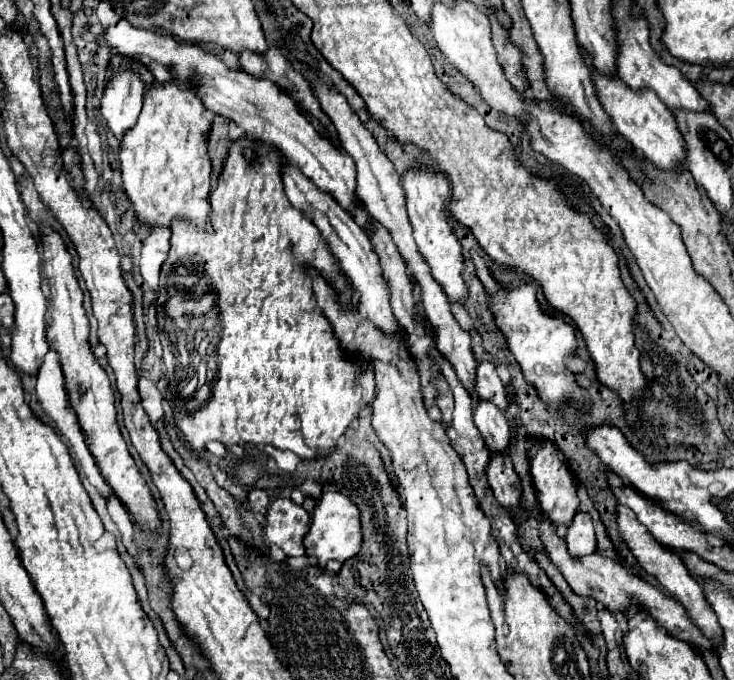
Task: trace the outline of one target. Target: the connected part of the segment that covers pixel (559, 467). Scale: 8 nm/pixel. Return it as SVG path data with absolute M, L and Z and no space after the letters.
M541 441L537 445L537 449L531 453L529 463L531 463L529 471L531 471L531 477L533 477L537 501L543 507L545 515L553 523L563 523L563 525L569 527L577 509L579 509L579 497L577 497L577 489L575 489L575 483L571 479L571 473L567 469L567 465L559 457L559 449L551 441Z

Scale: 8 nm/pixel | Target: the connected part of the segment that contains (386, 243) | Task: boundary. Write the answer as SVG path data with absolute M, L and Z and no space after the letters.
M373 221L373 227L377 229L377 233L371 237L371 245L373 245L375 253L379 255L379 261L383 265L383 275L387 277L387 283L389 283L389 289L391 289L391 307L393 307L393 313L405 325L405 329L409 331L409 335L411 335L411 349L413 349L415 357L419 359L419 355L421 353L427 353L427 349L435 343L433 341L433 335L429 335L429 331L427 331L427 319L421 313L421 307L417 305L417 299L413 295L413 283L411 283L409 275L407 275L407 265L405 265L403 257L399 255L397 247L393 245L391 235L377 221Z

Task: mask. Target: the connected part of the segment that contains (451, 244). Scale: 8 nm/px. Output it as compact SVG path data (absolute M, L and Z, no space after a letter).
M417 167L417 169L409 169L409 171L403 173L401 185L405 189L407 215L411 219L413 237L415 237L415 243L419 247L419 253L429 263L435 281L443 287L447 297L463 303L469 293L467 293L467 285L461 277L461 271L463 271L461 245L451 231L451 221L449 221L449 215L447 215L447 201L449 201L447 179L441 173L429 171L427 167Z

